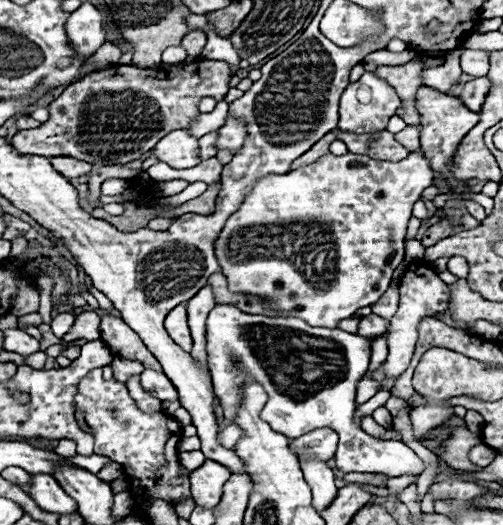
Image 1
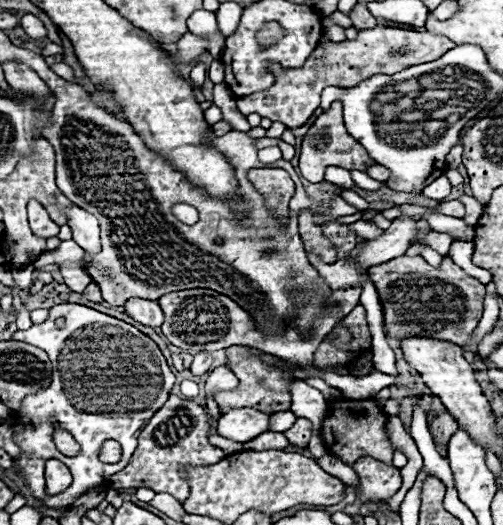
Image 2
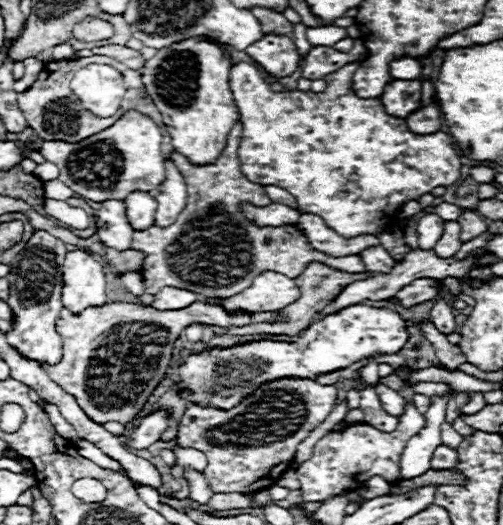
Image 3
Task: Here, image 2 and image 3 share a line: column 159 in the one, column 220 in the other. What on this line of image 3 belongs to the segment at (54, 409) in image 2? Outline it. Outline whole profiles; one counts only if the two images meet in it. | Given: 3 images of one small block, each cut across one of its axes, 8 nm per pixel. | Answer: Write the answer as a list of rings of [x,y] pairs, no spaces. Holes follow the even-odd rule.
[[[354,304],[342,312],[334,312],[306,328],[298,342],[274,342],[252,340],[230,348],[212,348],[186,356],[178,368],[178,392],[184,400],[198,406],[234,408],[242,398],[256,392],[268,380],[282,378],[308,378],[316,380],[320,374],[342,370],[372,354],[394,354],[408,338],[406,322],[388,308],[370,308],[366,304]]]

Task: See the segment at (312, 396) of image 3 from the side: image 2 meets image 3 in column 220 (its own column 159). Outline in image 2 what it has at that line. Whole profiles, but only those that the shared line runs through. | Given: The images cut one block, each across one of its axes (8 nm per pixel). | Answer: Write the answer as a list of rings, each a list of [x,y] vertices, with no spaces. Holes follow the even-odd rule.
[[[172,394],[168,402],[152,416],[148,426],[142,430],[138,438],[138,448],[130,460],[130,464],[110,476],[110,488],[126,490],[126,488],[152,488],[154,492],[172,494],[178,502],[186,502],[190,496],[190,486],[186,476],[180,472],[184,466],[206,466],[218,464],[224,452],[208,442],[210,438],[210,416],[208,410],[200,404],[180,398]]]

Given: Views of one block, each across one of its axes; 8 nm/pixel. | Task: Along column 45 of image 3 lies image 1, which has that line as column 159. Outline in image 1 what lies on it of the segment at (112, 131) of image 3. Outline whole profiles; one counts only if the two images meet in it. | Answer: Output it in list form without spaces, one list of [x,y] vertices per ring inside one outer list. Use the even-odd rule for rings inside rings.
[[[174,130],[166,134],[156,144],[152,154],[158,156],[162,162],[170,164],[172,168],[192,168],[200,162],[198,140],[190,136],[186,130]]]

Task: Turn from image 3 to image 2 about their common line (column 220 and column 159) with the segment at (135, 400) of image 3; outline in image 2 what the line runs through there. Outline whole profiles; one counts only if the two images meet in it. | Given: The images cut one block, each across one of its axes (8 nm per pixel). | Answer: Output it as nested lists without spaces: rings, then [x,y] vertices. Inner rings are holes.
[[[134,298],[134,300],[128,300],[128,302],[124,304],[124,310],[126,310],[128,316],[132,316],[134,320],[138,320],[138,322],[144,324],[144,326],[158,328],[158,326],[162,326],[162,322],[164,322],[164,314],[162,314],[158,302],[154,302],[154,300]]]

